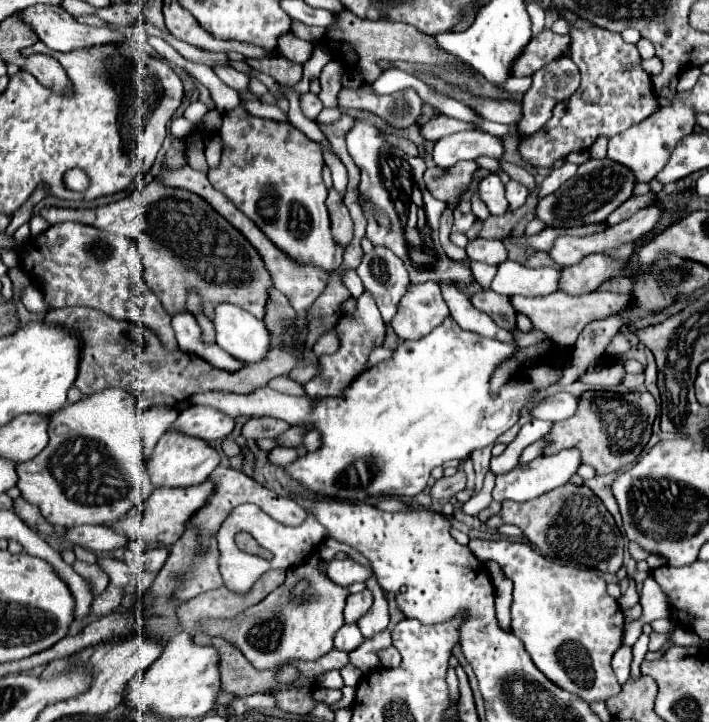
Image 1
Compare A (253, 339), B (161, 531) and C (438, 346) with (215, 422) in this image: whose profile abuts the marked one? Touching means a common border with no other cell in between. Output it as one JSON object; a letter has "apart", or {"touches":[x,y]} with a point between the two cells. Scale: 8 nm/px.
{"A":"apart","B":"apart","C":{"touches":[215,409]}}

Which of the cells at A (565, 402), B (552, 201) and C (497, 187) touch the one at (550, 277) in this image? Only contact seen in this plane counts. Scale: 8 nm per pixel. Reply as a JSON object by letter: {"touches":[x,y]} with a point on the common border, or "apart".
{"A":"apart","B":"apart","C":"apart"}

